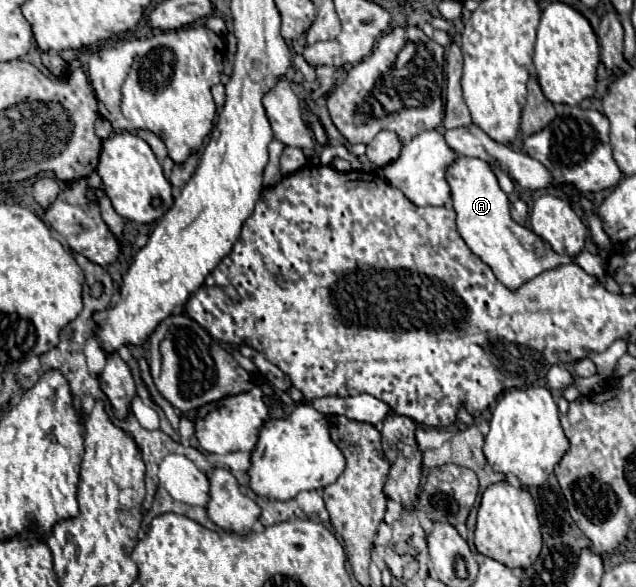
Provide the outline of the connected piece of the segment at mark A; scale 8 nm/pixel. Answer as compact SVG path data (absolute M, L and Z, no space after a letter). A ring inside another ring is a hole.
M457 156L455 162L447 168L445 178L451 186L451 200L457 212L457 230L461 238L471 248L471 252L475 252L485 264L493 268L495 276L507 288L515 290L525 280L535 278L537 274L551 270L555 266L571 262L567 256L559 256L551 248L545 248L543 256L537 256L533 248L535 248L535 242L541 242L541 240L535 238L535 234L529 228L511 220L507 194L499 188L497 178L487 162L479 158Z

